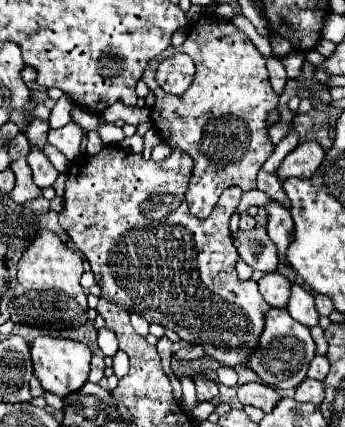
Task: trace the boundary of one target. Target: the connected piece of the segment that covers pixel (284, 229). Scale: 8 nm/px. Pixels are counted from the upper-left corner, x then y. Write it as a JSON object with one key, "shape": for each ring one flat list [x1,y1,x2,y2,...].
{"shape":[[269,202,267,204,267,232,269,238,275,242,277,250,279,250,279,258,283,264,289,266,287,258,285,258,285,250,289,248,289,244,293,242,293,218,291,214,279,204,279,202]]}

